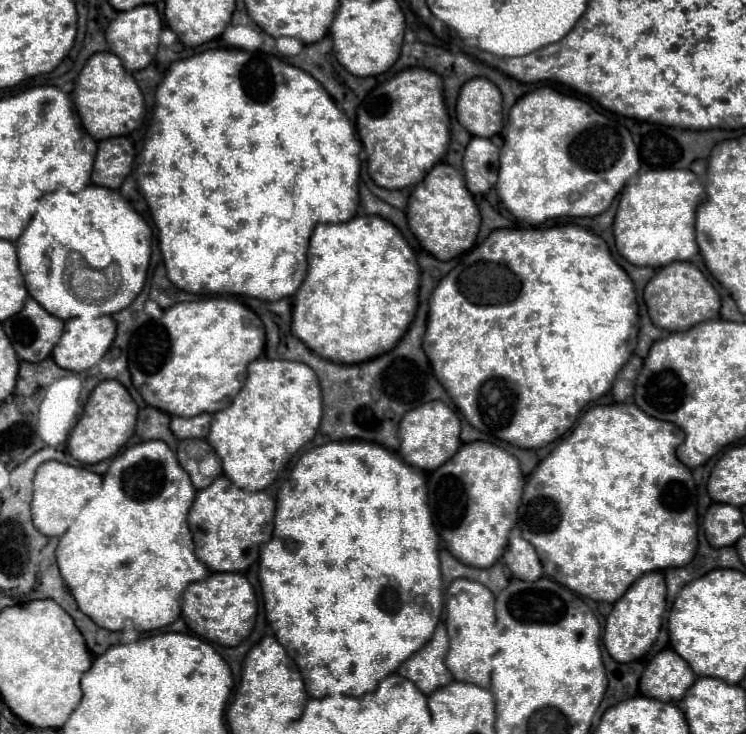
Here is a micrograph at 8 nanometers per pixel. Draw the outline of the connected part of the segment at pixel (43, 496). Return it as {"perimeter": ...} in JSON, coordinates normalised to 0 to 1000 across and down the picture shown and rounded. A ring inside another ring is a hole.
{"perimeter":[[[59,629],[46,649],[46,676],[43,676],[43,711],[48,722],[59,730],[83,730],[99,711],[102,700],[118,684],[118,676],[129,662],[137,659],[137,649],[107,635],[94,635],[83,629]]]}

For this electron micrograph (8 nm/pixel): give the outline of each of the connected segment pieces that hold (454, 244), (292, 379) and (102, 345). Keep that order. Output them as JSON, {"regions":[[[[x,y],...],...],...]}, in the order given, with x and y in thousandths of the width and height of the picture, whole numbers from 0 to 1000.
{"regions":[[[[584,223],[574,234],[574,240],[560,253],[555,253],[547,270],[544,294],[555,322],[587,354],[606,354],[638,334],[643,289],[633,264],[625,256],[619,234],[603,223]]],[[[346,488],[332,499],[332,518],[311,550],[287,564],[279,602],[298,627],[300,649],[330,670],[354,668],[389,624],[421,597],[432,561],[429,523],[416,499]]],[[[150,431],[97,433],[86,444],[80,466],[70,477],[72,493],[94,507],[113,507],[134,493],[155,455]]]]}

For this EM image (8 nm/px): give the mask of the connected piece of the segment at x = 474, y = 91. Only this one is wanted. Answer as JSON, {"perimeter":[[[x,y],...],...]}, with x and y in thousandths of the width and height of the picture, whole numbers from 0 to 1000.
{"perimeter":[[[651,106],[627,109],[614,131],[614,166],[633,183],[660,188],[673,174],[673,128]]]}

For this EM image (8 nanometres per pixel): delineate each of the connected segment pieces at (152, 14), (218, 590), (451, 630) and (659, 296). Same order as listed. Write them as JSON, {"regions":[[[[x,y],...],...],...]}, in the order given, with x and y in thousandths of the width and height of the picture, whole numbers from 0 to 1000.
{"regions":[[[[193,5],[169,16],[158,16],[158,22],[142,38],[142,57],[147,63],[147,71],[153,71],[166,84],[166,93],[172,98],[182,98],[182,95],[196,93],[201,82],[206,79],[212,68],[214,41],[217,41],[217,27],[209,11],[204,5]]],[[[284,779],[276,790],[260,793],[249,801],[244,842],[257,861],[284,877],[319,880],[340,856],[343,828],[343,812],[330,785],[322,779]]],[[[617,787],[601,798],[598,815],[598,858],[603,866],[598,907],[611,926],[657,940],[660,913],[670,913],[681,883],[681,866],[665,856],[665,812],[651,798]]],[[[901,357],[882,365],[877,379],[863,392],[863,411],[869,417],[869,428],[877,444],[898,452],[914,452],[944,436],[962,433],[965,422],[962,398],[954,392],[946,376],[925,357]]]]}

